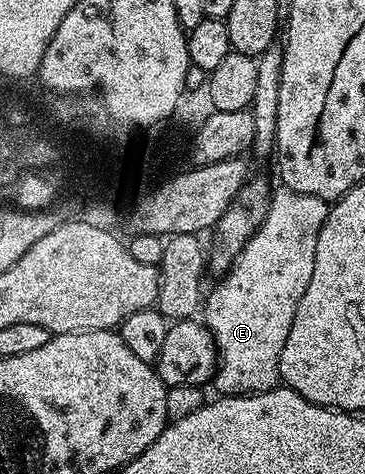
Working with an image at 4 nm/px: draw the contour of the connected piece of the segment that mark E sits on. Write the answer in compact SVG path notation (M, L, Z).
M281 186L270 195L269 209L263 218L263 222L255 230L255 234L250 236L245 244L245 249L237 255L237 261L232 268L224 273L223 278L213 288L213 293L206 295L203 300L203 323L213 336L213 341L217 344L217 371L214 372L211 381L212 387L218 388L221 396L255 396L258 392L269 392L278 387L281 379L279 370L279 358L283 354L283 346L287 342L287 334L291 334L291 322L295 318L295 310L299 306L299 298L303 298L303 290L307 290L307 282L311 282L311 274L315 270L315 250L319 242L319 234L323 230L323 222L329 216L330 205L323 198L315 198L315 194L299 194L292 192L290 188Z

